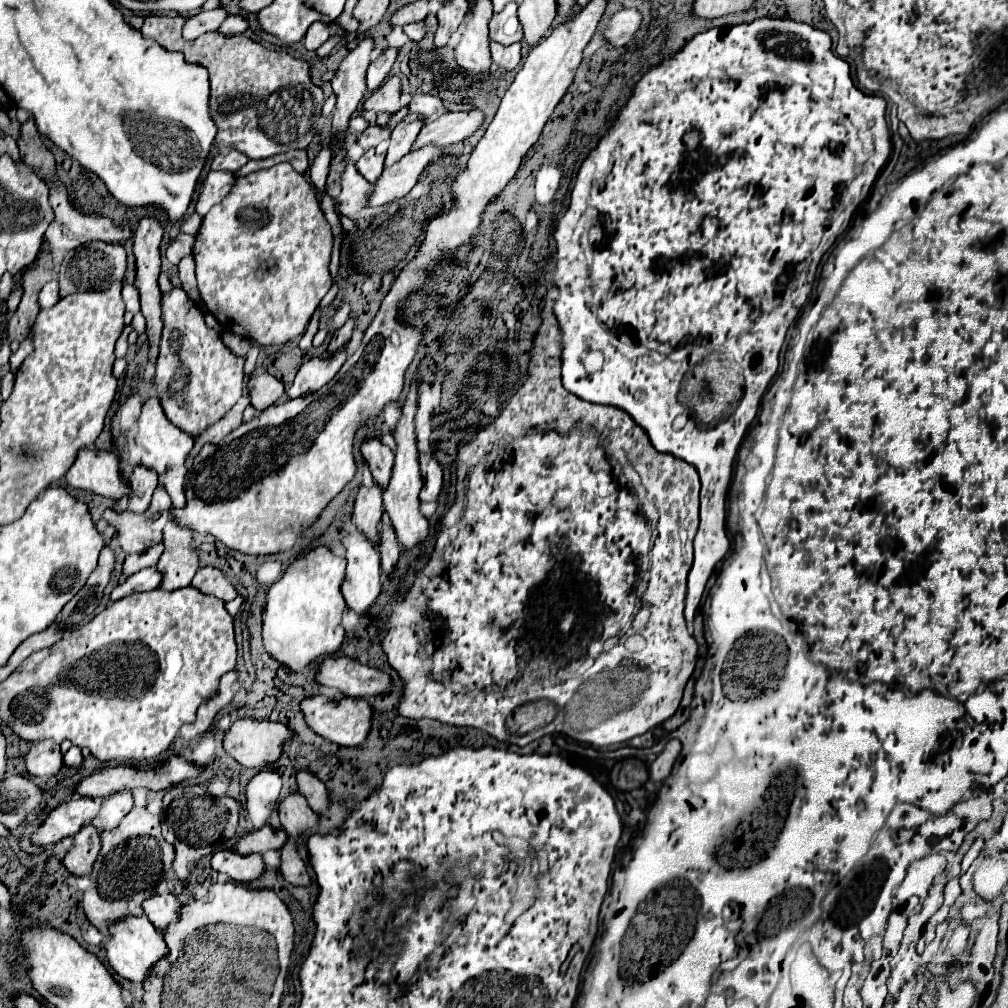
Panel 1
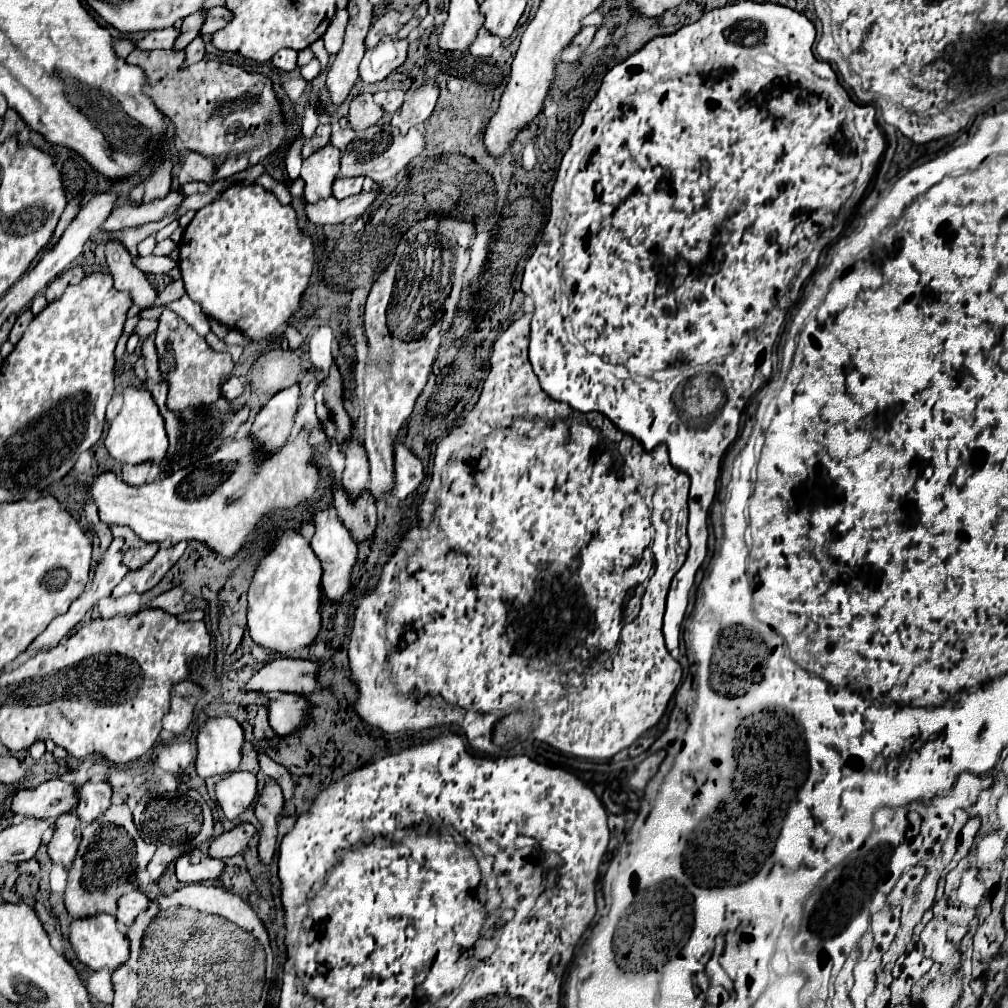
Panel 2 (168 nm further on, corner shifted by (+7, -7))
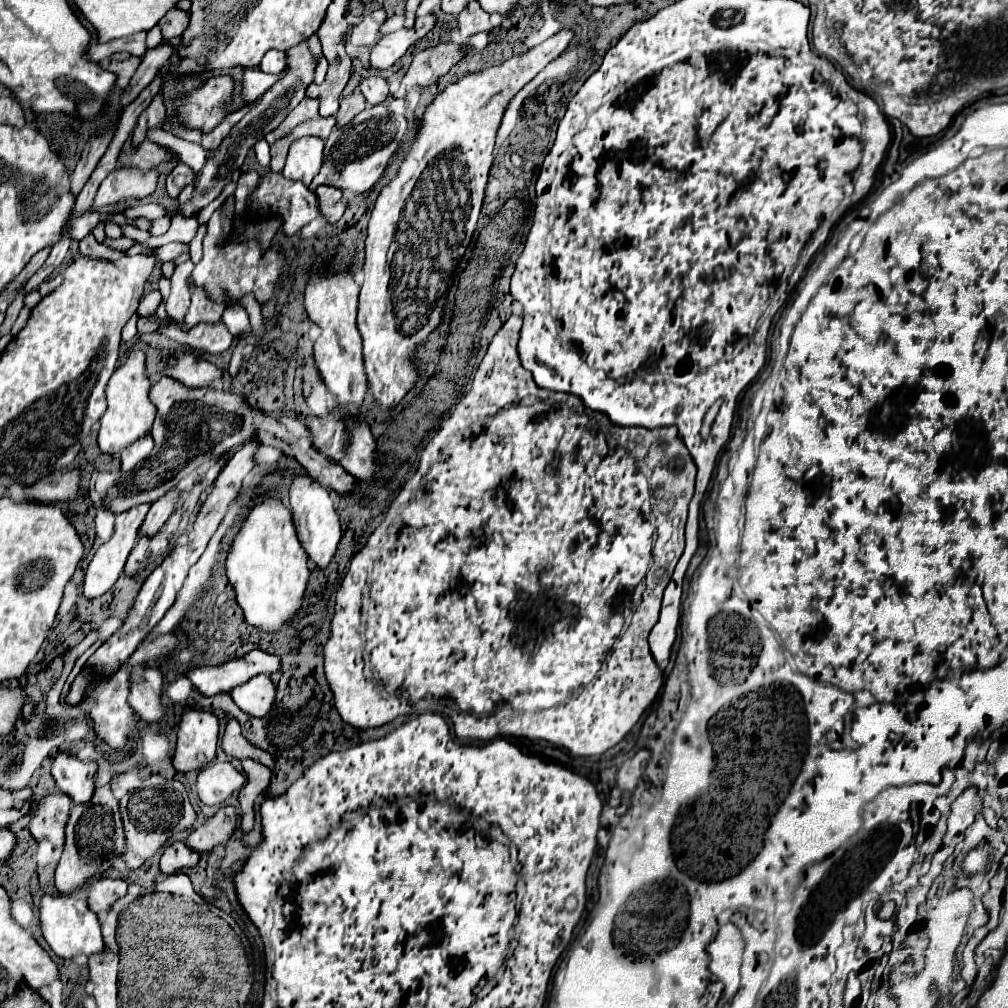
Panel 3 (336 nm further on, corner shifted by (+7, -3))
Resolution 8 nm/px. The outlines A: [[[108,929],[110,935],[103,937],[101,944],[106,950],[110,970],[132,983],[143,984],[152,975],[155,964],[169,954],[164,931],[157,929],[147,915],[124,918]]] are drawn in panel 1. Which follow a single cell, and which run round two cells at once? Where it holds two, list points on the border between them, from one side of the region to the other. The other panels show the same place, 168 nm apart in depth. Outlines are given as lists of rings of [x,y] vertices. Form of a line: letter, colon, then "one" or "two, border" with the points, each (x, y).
A: one

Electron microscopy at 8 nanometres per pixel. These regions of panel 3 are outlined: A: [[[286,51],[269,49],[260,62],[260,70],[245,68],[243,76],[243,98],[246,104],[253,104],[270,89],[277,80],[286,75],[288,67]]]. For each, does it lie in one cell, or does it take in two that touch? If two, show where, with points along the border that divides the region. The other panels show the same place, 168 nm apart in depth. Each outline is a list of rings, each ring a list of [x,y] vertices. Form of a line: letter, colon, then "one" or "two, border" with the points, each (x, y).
A: two, border (286, 67), (280, 72), (274, 73), (260, 70)

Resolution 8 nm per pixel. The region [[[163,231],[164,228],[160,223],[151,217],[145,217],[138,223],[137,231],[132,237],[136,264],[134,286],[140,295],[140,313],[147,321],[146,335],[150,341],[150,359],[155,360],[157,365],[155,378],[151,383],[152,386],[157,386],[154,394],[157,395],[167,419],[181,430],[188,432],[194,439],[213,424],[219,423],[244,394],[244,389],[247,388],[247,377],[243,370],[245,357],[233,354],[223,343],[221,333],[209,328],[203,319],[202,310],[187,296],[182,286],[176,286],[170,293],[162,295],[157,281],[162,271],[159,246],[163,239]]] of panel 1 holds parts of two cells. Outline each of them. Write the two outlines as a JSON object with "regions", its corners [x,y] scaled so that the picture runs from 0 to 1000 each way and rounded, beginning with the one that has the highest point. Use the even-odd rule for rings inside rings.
{"regions":[[[[144,215],[139,218],[136,229],[133,230],[132,250],[134,252],[135,271],[133,284],[139,293],[139,311],[146,318],[145,332],[149,338],[149,356],[154,357],[157,354],[157,342],[159,340],[159,332],[161,331],[161,290],[158,288],[158,272],[160,272],[160,249],[158,244],[162,237],[163,226],[155,217]]],[[[181,284],[173,285],[169,291],[161,293],[161,331],[155,354],[154,375],[151,383],[156,383],[153,391],[164,409],[166,416],[180,427],[187,429],[192,435],[198,433],[217,420],[219,415],[233,403],[245,385],[245,374],[242,369],[243,354],[231,351],[221,340],[219,330],[210,327],[201,316],[200,308],[186,294]]]]}

